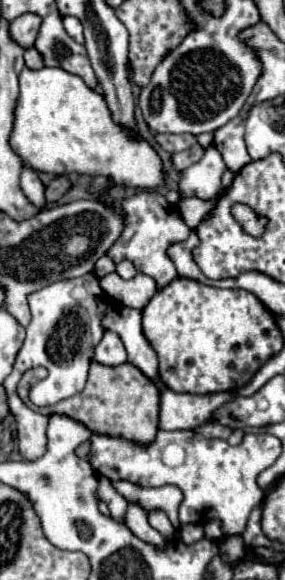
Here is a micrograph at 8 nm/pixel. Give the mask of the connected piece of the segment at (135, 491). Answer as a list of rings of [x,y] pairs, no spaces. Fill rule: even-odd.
[[[119,480],[113,482],[113,486],[129,500],[129,502],[139,502],[145,510],[165,510],[171,524],[179,530],[181,522],[177,518],[177,510],[183,502],[183,494],[181,490],[177,490],[177,486],[161,486],[161,488],[143,488],[137,484],[131,484],[127,480]]]

